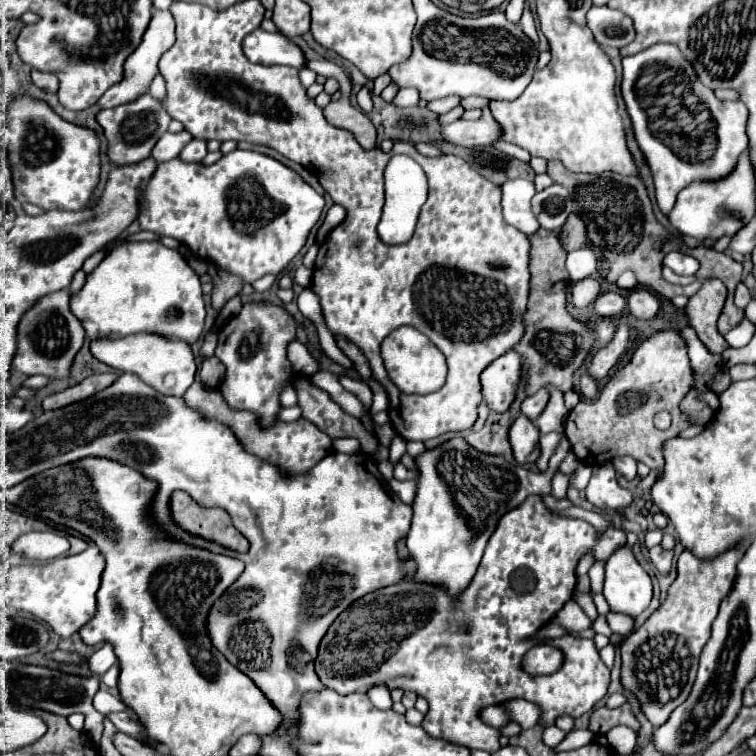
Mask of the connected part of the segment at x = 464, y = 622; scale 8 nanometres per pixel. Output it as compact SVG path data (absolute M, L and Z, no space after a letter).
M529 496L519 508L513 508L511 512L507 512L507 514L501 518L501 522L497 524L497 528L495 528L495 532L493 532L493 536L491 536L491 540L489 540L489 544L487 544L487 548L485 548L483 560L481 560L481 564L479 564L479 570L477 570L471 586L469 586L469 588L461 594L461 598L457 600L457 608L451 606L451 602L445 598L445 594L441 594L441 590L437 590L437 588L433 588L433 586L429 586L429 584L417 584L417 582L413 582L413 580L397 582L397 584L393 584L393 586L375 590L375 592L371 592L371 594L355 600L355 602L353 602L345 612L341 612L339 618L331 624L331 628L327 630L327 634L323 636L323 640L321 640L321 644L319 644L319 654L317 654L317 658L315 658L315 672L317 672L319 680L321 680L327 688L331 688L331 690L335 690L335 692L339 692L339 694L347 694L347 692L349 692L349 694L353 694L353 692L367 692L371 686L377 686L377 684L381 684L381 682L383 682L387 688L399 686L399 688L403 688L403 690L415 690L419 696L423 696L428 702L429 709L421 726L429 736L439 738L439 740L447 740L447 742L451 742L451 744L465 746L465 748L471 748L471 750L473 750L473 748L485 750L485 752L491 752L491 754L497 752L497 748L499 748L499 732L497 732L497 728L491 728L491 726L487 726L487 724L483 724L483 722L479 720L477 710L479 710L481 706L503 704L503 702L507 702L507 700L511 700L511 698L523 698L523 700L533 702L533 704L539 706L539 710L541 710L539 724L541 724L541 726L553 726L555 718L559 718L559 716L563 716L563 714L567 714L567 716L571 716L571 718L579 718L581 714L585 714L585 712L589 712L591 708L595 708L595 706L605 698L607 688L609 688L609 670L607 670L607 666L601 662L599 652L597 652L597 648L595 648L595 644L593 644L593 639L577 638L566 634L559 638L542 640L544 644L558 647L563 654L565 654L565 662L563 662L563 666L561 666L555 674L551 674L551 676L529 676L527 672L521 670L521 658L523 658L523 654L533 646L533 642L527 642L525 638L531 636L531 634L535 634L543 624L547 624L547 622L557 614L557 610L561 610L563 604L573 596L573 588L575 588L575 582L577 582L577 578L575 578L575 568L577 568L579 560L581 560L585 554L589 554L589 552L593 554L595 562L597 562L597 560L605 560L605 558L611 556L611 552L613 552L615 548L619 548L619 546L625 544L625 538L627 538L625 532L619 530L619 528L615 528L615 526L609 526L605 532L599 532L595 526L591 526L591 524L587 524L587 522L583 522L583 520L569 520L569 518L553 516L553 514L543 506L543 498L541 498L541 496Z

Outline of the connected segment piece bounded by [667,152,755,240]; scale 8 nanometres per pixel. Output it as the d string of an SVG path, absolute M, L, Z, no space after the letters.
M747 152L739 158L735 170L717 182L693 182L677 196L673 210L667 214L669 224L683 236L693 238L721 238L733 236L755 216L755 172L751 168Z

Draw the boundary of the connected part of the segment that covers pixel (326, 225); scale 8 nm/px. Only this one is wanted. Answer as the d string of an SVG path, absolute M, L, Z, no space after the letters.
M337 204L331 206L331 208L327 210L327 214L325 214L325 220L323 220L319 232L317 232L317 240L323 242L325 236L327 236L343 218L345 218L345 208L343 208L343 206L337 206Z

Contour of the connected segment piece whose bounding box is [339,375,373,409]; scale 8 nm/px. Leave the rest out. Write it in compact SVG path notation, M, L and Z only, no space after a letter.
M346 375L339 377L339 381L346 390L354 393L367 409L370 408L373 394L365 382L350 378Z

